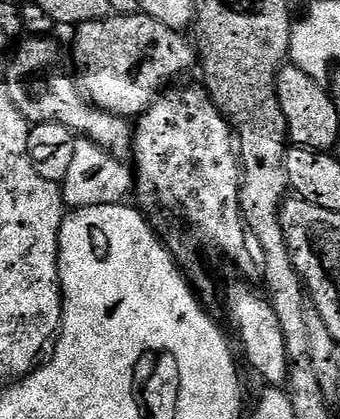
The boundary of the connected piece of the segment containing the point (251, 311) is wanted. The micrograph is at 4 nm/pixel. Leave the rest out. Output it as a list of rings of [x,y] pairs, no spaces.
[[[236,281],[229,285],[224,297],[228,317],[234,328],[238,329],[244,343],[244,353],[252,364],[252,369],[268,387],[284,387],[288,383],[288,356],[286,355],[286,339],[282,335],[282,327],[278,323],[278,315],[274,315],[274,307],[267,296],[255,293],[250,286]]]

